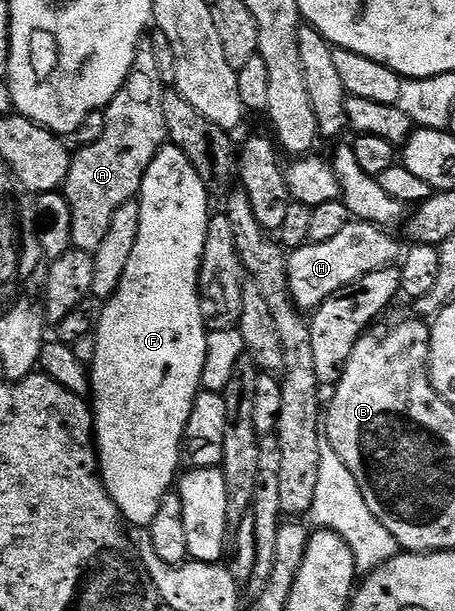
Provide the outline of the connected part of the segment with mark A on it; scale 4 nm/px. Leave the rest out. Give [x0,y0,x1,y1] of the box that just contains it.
[61,38,168,254]

